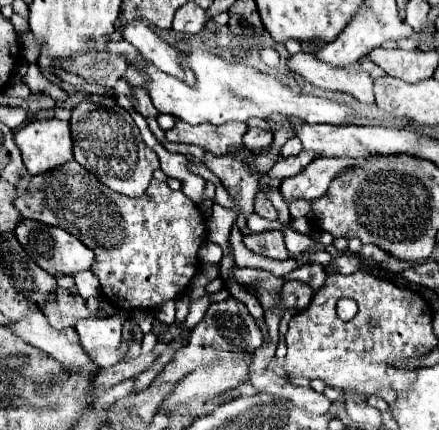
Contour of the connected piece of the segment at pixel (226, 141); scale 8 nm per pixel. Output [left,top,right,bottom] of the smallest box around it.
[166,121,246,155]

